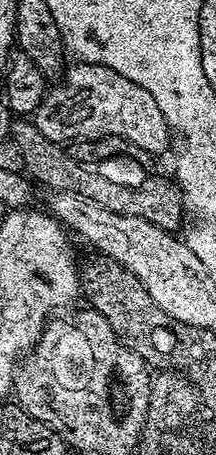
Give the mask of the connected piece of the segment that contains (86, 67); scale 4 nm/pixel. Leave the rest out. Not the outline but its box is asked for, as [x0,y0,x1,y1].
[34,61,169,156]

